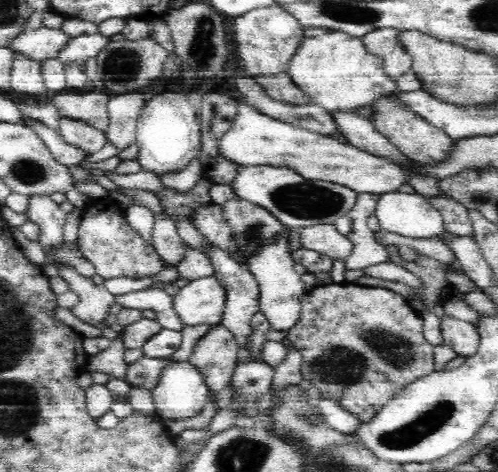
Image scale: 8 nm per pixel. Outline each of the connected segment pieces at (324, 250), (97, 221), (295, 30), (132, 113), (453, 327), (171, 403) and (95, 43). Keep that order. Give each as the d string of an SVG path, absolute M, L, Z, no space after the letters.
M318 224L300 228L300 243L308 250L329 256L332 261L346 261L353 250L352 241L340 234L335 225Z
M108 210L86 212L79 224L78 247L92 263L96 275L106 280L116 277L153 277L165 266L153 246L148 246L124 220L124 213L112 214Z
M274 4L266 8L268 10L264 10L264 8L262 10L249 10L240 16L236 16L234 20L234 40L238 44L237 53L244 62L246 75L252 78L272 76L278 74L278 72L287 73L289 62L296 54L301 39L304 38L303 26L297 24L297 20L292 14L286 12L286 9L282 8L281 5Z
M111 94L107 109L111 124L105 130L107 141L118 150L135 143L137 122L146 102L144 94Z
M444 315L440 319L440 327L445 346L465 357L478 352L481 339L477 328L469 322Z
M189 361L168 364L151 390L159 420L186 420L196 416L209 400L209 388Z
M100 32L72 36L68 40L68 44L60 50L58 59L66 64L68 62L86 60L87 58L96 58L100 51L104 50L108 42L109 37Z

